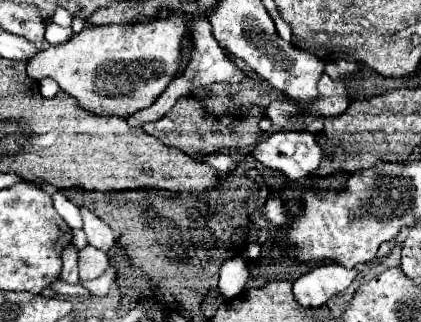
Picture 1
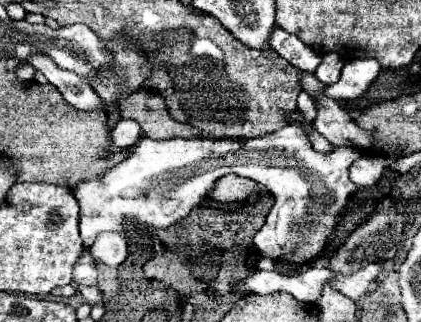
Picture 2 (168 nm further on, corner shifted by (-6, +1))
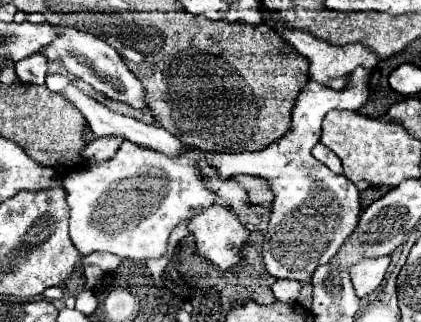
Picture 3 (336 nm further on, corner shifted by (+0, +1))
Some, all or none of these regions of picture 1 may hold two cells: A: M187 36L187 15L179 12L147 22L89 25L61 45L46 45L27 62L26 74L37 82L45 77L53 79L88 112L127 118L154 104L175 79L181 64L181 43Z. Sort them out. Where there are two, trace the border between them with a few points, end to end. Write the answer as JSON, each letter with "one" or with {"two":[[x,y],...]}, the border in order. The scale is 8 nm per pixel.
{"A":"one"}

